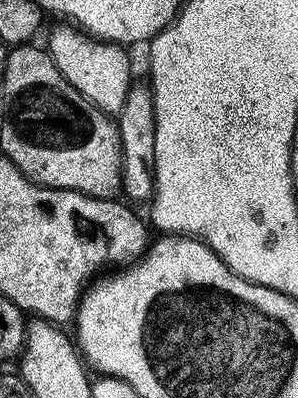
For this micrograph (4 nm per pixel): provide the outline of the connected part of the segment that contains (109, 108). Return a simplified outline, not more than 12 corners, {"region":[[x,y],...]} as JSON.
{"region":[[72,24],[47,43],[55,68],[104,114],[126,109],[126,47]]}

